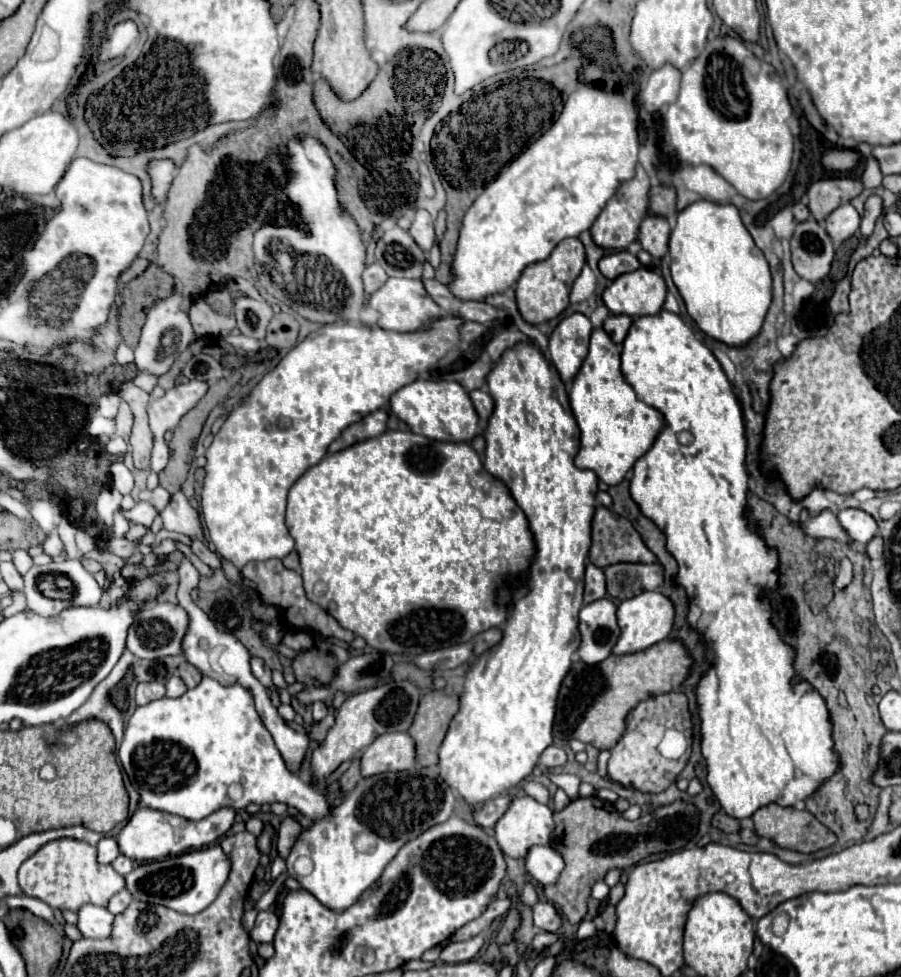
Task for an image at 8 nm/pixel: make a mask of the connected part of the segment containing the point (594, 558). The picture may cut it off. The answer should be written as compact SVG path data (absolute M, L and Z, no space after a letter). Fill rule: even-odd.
M604 506L596 508L592 520L592 548L590 562L598 568L620 562L652 564L656 556L644 546L636 528L622 516Z

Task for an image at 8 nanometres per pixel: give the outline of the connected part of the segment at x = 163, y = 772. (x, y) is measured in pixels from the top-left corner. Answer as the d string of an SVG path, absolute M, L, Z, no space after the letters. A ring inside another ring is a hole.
M202 678L202 682L196 688L188 690L180 698L162 698L136 708L124 730L124 740L120 744L118 756L132 786L138 790L142 802L148 808L162 810L188 820L202 820L222 806L240 810L246 808L250 802L256 804L284 802L288 806L298 808L310 820L322 820L332 812L332 806L320 792L316 792L310 784L306 784L300 776L294 776L286 768L286 762L282 760L282 754L274 744L274 738L270 736L270 732L266 730L254 708L250 692L240 684L226 688L212 678ZM172 764L174 764L174 790L170 790L170 786L166 788L166 784L172 778ZM234 784L240 790L240 796L236 800L230 798L228 794L230 786Z

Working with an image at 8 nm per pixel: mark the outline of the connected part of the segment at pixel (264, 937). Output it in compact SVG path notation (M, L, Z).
M264 910L264 912L258 912L256 916L256 924L250 932L250 938L256 942L256 944L266 944L266 942L272 942L274 940L274 932L278 930L278 916Z

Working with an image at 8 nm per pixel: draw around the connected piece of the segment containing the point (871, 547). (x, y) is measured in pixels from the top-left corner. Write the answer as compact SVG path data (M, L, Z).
M874 536L874 538L868 542L866 554L868 554L868 558L872 558L872 560L882 558L882 538L880 538L880 536Z

